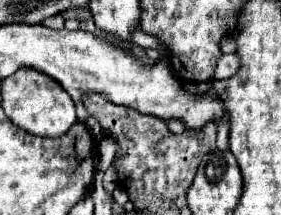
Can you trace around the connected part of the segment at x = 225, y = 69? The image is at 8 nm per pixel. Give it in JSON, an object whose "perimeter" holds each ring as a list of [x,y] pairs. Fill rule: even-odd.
{"perimeter":[[[230,53],[230,55],[222,55],[218,65],[216,65],[216,71],[214,71],[214,79],[228,79],[232,77],[240,67],[240,61],[238,61],[238,55],[236,53]]]}

